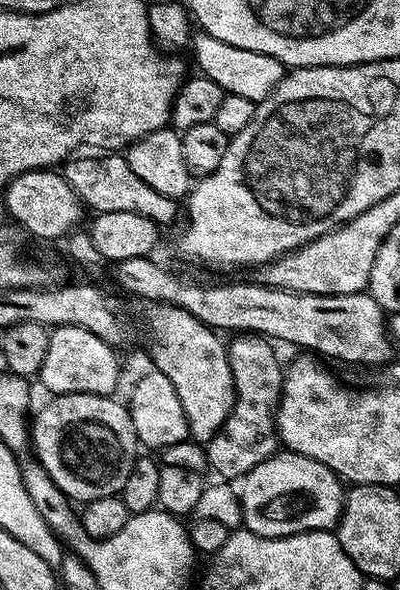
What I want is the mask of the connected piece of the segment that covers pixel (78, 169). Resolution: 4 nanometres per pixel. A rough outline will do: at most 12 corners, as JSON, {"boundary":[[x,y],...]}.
{"boundary":[[125,153],[71,157],[68,184],[83,207],[140,212],[159,228],[179,203],[144,184]]}

